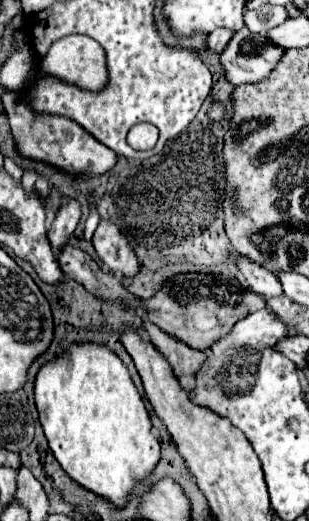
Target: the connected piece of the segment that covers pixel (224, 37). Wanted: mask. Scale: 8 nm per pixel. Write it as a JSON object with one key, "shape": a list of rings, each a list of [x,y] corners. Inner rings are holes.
{"shape":[[[218,28],[218,30],[214,30],[214,32],[210,34],[210,38],[208,38],[210,50],[214,50],[214,52],[224,52],[224,48],[228,46],[228,42],[230,42],[232,36],[234,36],[234,32],[228,30],[228,28]]]}

